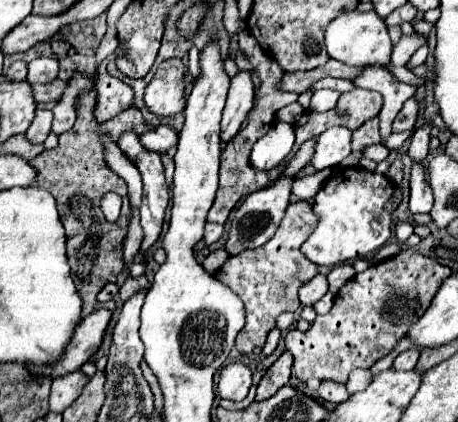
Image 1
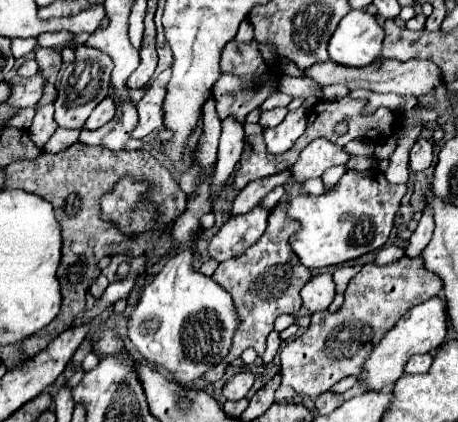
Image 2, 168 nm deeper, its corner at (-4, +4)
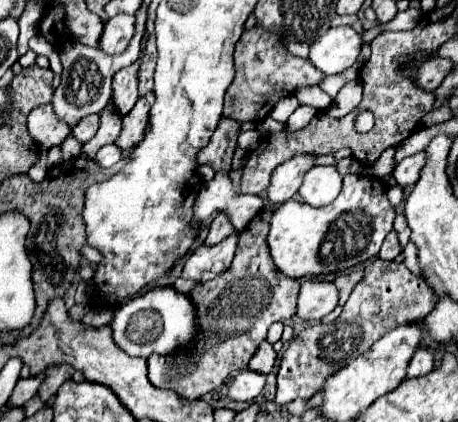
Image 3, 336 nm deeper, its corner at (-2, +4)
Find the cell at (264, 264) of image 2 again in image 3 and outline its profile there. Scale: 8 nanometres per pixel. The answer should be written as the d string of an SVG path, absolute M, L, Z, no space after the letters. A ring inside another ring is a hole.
M270 209L260 211L250 221L250 225L240 233L236 257L234 257L230 269L226 269L224 273L220 273L212 281L206 281L206 283L202 283L202 285L198 285L190 291L192 299L198 303L198 311L200 311L198 325L200 325L200 329L204 329L204 337L198 341L198 345L194 345L186 353L174 355L176 359L162 359L162 355L156 355L156 353L150 355L148 357L148 379L150 379L152 385L156 385L160 389L174 389L182 397L188 397L188 399L196 399L196 397L202 397L210 391L216 391L224 383L228 373L238 371L238 369L246 369L248 361L258 351L258 345L266 339L268 327L274 321L284 323L296 313L300 281L292 279L292 277L284 277L284 273L280 273L276 269L276 265L272 265L272 259L270 259L272 255L268 253L268 225L270 225L270 219L272 219Z

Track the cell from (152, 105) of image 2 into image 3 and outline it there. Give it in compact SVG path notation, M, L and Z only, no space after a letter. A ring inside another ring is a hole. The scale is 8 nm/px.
M154 91L140 97L136 101L136 105L132 107L132 111L128 115L124 115L124 127L122 127L120 137L116 139L116 145L120 149L124 149L124 151L132 149L144 139L144 131L146 131L146 125L150 121L152 103L154 103Z

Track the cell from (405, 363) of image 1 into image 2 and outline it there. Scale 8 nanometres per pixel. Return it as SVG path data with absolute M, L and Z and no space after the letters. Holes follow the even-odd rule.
M414 355L408 363L406 363L406 373L410 375L418 375L418 373L426 373L430 369L432 357L430 355Z

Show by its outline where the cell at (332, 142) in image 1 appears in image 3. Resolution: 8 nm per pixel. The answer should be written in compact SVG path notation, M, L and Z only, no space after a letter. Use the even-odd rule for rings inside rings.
M306 153L306 155L296 155L290 161L276 167L272 173L272 183L268 187L268 201L280 205L292 199L292 195L296 195L296 191L300 189L304 175L314 167L316 159L318 155Z

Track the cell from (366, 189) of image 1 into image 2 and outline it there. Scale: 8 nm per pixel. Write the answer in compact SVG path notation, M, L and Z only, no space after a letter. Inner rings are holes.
M380 169L346 171L334 191L320 197L302 193L290 199L286 217L290 221L298 221L300 229L290 235L288 243L308 269L340 265L358 259L386 245L404 193L406 187L402 183L388 183Z

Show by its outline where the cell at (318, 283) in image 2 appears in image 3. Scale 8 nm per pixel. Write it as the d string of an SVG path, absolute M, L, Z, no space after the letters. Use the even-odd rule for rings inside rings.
M308 279L300 287L296 315L306 321L320 321L338 305L338 289L332 281Z

